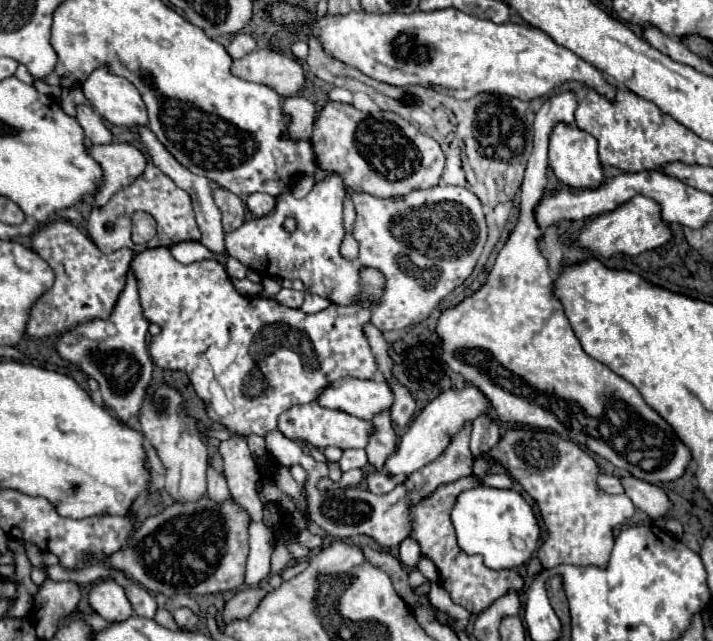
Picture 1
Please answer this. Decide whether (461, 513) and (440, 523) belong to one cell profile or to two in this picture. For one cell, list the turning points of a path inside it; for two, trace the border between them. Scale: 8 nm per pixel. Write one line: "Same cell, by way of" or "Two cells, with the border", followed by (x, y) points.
Two cells, with the border (480, 484), (462, 491), (454, 501), (450, 519), (452, 520), (458, 547), (465, 554), (481, 555), (484, 565), (490, 569), (519, 569)

